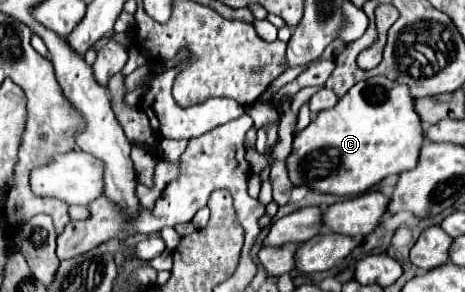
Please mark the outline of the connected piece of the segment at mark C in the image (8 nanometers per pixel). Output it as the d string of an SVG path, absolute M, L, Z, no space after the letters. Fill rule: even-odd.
M372 77L356 83L332 109L324 109L316 119L294 137L288 157L288 173L294 185L306 185L320 193L360 195L392 173L404 173L416 167L420 147L424 143L422 121L414 111L414 99L408 87L386 77Z

